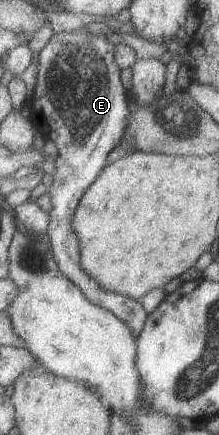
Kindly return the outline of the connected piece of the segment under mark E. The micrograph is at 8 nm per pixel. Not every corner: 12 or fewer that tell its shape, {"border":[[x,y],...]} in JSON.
{"border":[[84,27],[40,50],[31,117],[58,149],[48,240],[136,338],[149,313],[81,266],[73,219],[131,122],[115,49]]}

